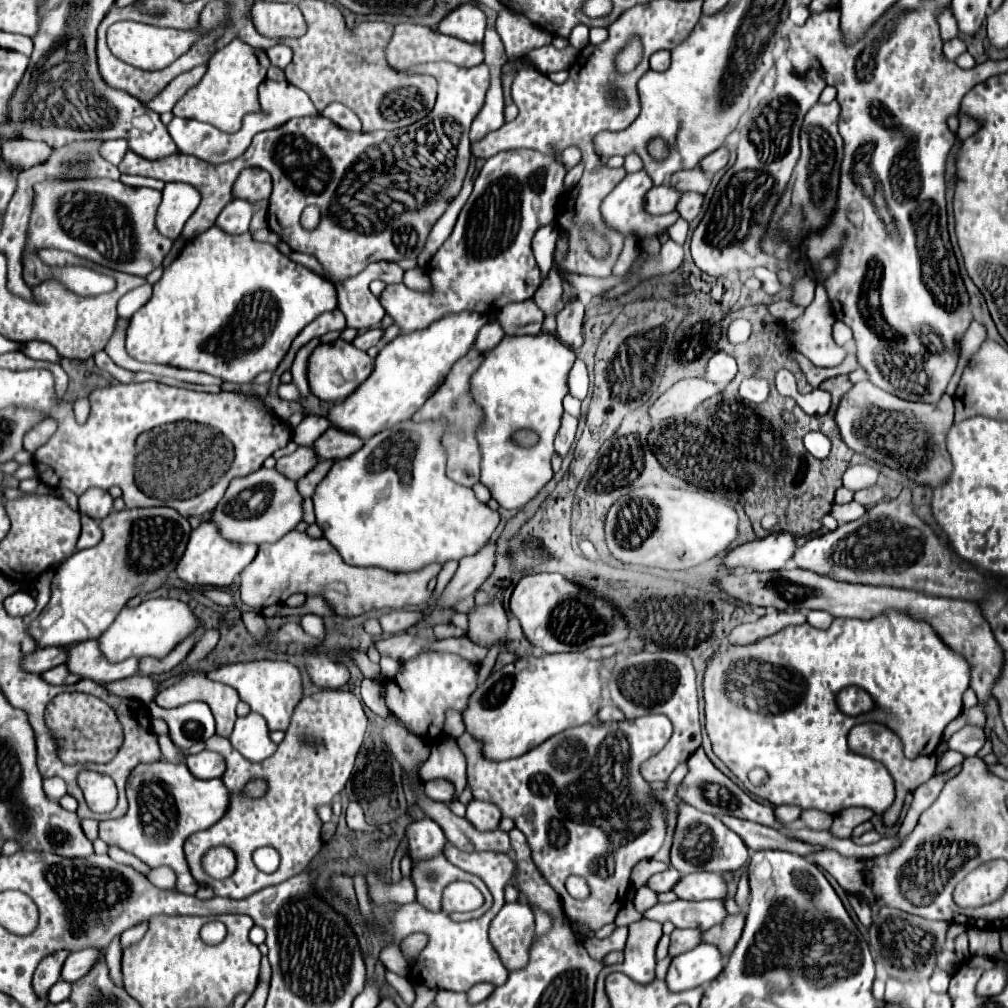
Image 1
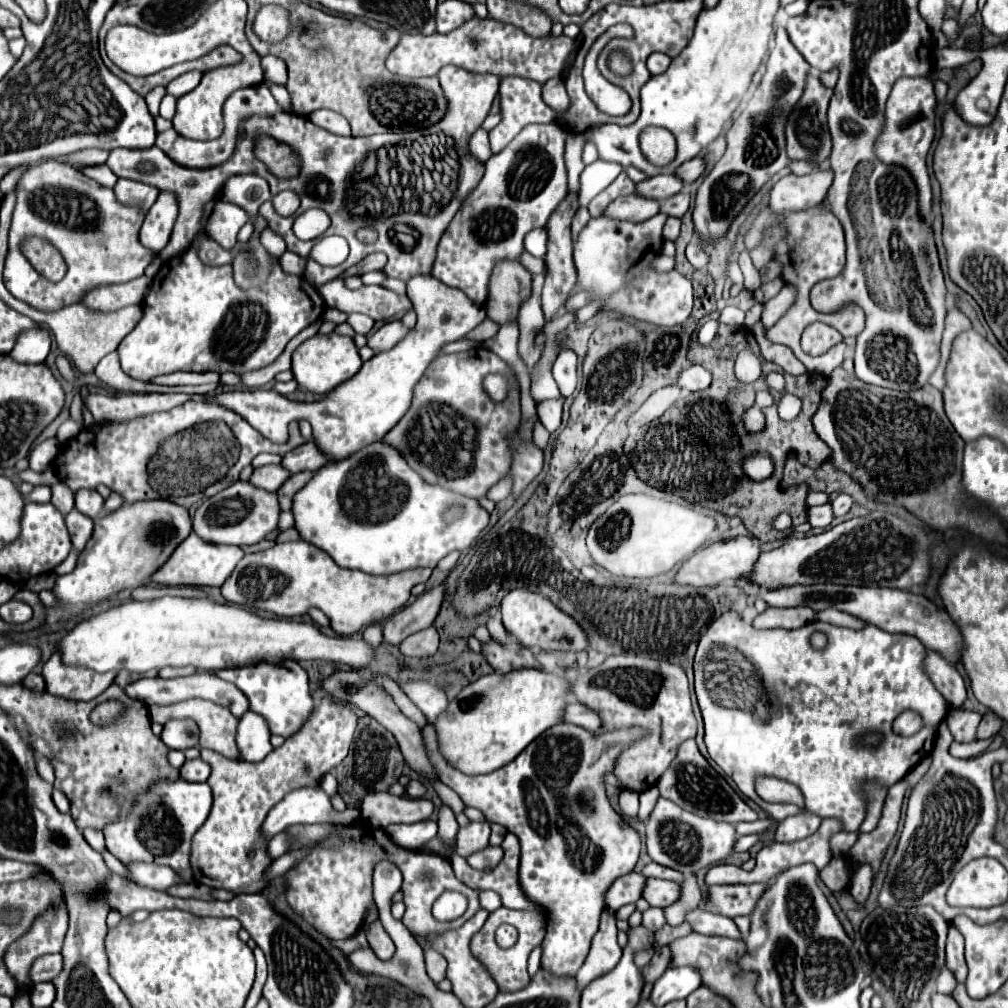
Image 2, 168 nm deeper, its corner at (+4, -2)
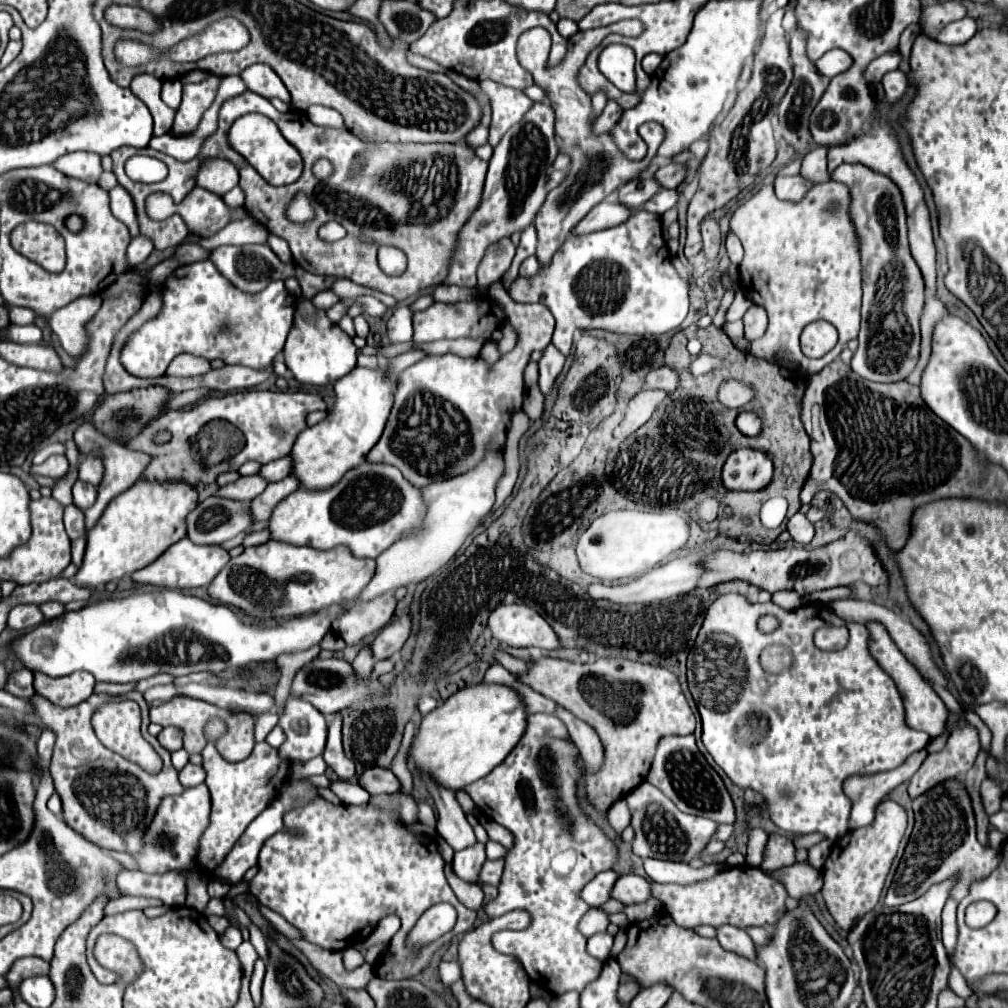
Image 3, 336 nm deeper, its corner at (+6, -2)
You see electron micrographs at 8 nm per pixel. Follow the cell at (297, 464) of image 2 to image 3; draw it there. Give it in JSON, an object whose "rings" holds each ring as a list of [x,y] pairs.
{"rings":[[[283,457],[283,459],[277,459],[273,463],[267,463],[259,469],[259,475],[265,475],[265,481],[267,483],[275,483],[275,481],[281,481],[285,479],[287,475],[291,475],[291,457]]]}

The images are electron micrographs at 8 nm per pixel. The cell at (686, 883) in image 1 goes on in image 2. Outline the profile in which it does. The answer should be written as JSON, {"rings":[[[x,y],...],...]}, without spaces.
{"rings":[[[647,879],[643,897],[651,903],[651,907],[669,907],[681,897],[683,883],[671,883],[663,879]]]}

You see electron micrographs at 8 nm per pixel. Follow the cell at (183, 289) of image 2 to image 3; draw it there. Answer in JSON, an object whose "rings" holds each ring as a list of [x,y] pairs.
{"rings":[[[209,259],[183,265],[165,281],[161,313],[127,339],[121,363],[131,375],[157,377],[165,373],[173,357],[191,353],[207,361],[221,359],[229,365],[265,371],[285,345],[293,313],[295,297],[287,293],[283,281],[273,281],[261,293],[249,295],[233,287]]]}

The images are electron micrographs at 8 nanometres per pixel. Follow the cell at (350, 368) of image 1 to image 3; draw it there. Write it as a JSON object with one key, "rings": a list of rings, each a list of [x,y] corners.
{"rings":[[[305,297],[297,299],[297,319],[283,347],[283,355],[293,377],[299,383],[309,385],[333,383],[339,377],[347,375],[357,363],[357,347],[353,345],[353,339],[337,323],[331,323],[323,309],[317,309]]]}

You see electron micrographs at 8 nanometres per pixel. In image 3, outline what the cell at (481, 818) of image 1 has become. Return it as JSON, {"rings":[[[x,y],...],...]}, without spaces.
{"rings":[[[477,843],[473,847],[467,847],[463,851],[457,851],[453,857],[453,871],[459,879],[467,883],[477,883],[479,871],[485,863],[485,845]]]}

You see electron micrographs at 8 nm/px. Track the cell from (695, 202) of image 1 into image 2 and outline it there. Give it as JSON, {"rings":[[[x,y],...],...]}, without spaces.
{"rings":[[[681,191],[681,193],[665,199],[661,203],[661,211],[667,213],[667,215],[671,215],[671,217],[683,217],[687,213],[687,209],[689,209],[689,203],[691,203],[689,193]]]}

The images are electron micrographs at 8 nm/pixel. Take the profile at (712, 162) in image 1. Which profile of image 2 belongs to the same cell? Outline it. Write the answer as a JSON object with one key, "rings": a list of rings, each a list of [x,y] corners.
{"rings":[[[695,157],[695,159],[687,161],[687,163],[683,163],[683,165],[675,171],[675,175],[681,177],[685,183],[693,183],[697,177],[701,177],[701,173],[705,171],[705,165],[707,165],[707,161],[705,161],[703,157]]]}

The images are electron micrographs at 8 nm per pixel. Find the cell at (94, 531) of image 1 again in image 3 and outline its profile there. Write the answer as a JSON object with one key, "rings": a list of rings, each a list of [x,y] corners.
{"rings":[[[77,505],[65,507],[65,529],[71,541],[81,537],[85,533],[85,523],[83,523],[83,511]]]}

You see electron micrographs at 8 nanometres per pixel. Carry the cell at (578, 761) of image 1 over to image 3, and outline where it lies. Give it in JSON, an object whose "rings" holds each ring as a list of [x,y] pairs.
{"rings":[[[529,715],[529,727],[525,729],[525,737],[519,739],[519,745],[505,757],[501,765],[497,765],[489,775],[481,781],[471,783],[465,791],[471,795],[475,805],[489,815],[493,821],[503,825],[513,835],[513,847],[505,857],[505,873],[499,885],[499,895],[485,905],[485,915],[489,919],[501,917],[509,911],[521,909],[531,915],[531,923],[521,931],[504,930],[493,935],[493,947],[501,953],[509,953],[517,957],[527,971],[529,979],[537,983],[541,989],[551,995],[563,995],[567,991],[583,991],[603,969],[603,963],[589,957],[585,951],[587,939],[579,933],[577,923],[591,909],[581,897],[579,891],[601,871],[611,869],[617,863],[617,847],[605,837],[605,833],[593,825],[577,807],[575,801],[575,779],[579,779],[581,771],[575,765],[577,747],[569,739],[567,727],[561,723],[557,715]]]}

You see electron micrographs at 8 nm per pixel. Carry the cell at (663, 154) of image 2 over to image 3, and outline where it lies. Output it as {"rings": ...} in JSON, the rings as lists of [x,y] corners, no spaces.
{"rings":[[[535,27],[533,31],[527,31],[525,35],[521,35],[521,39],[517,43],[517,57],[519,63],[531,71],[535,85],[539,85],[553,111],[555,111],[555,135],[561,141],[559,143],[559,151],[571,157],[571,165],[569,165],[569,173],[563,179],[563,183],[559,187],[555,187],[553,191],[549,191],[541,211],[537,213],[535,219],[535,227],[537,227],[537,259],[541,261],[541,265],[547,265],[553,257],[553,253],[561,247],[561,243],[567,239],[567,235],[571,233],[571,229],[597,205],[601,203],[607,193],[613,193],[615,189],[619,189],[623,183],[637,179],[641,175],[641,171],[651,163],[651,159],[655,157],[665,131],[659,123],[643,123],[639,127],[639,135],[643,137],[643,141],[647,143],[647,157],[643,161],[629,161],[625,159],[625,155],[621,155],[621,151],[617,149],[617,145],[613,143],[613,137],[609,133],[603,135],[595,135],[593,133],[593,107],[591,107],[591,97],[589,93],[585,93],[581,89],[581,85],[577,83],[577,71],[583,67],[589,51],[593,51],[593,47],[597,47],[607,35],[611,33],[609,27],[599,27],[599,29],[589,29],[589,31],[577,31],[571,39],[569,39],[569,51],[565,55],[565,59],[549,69],[545,67],[551,48],[551,36],[543,27]]]}

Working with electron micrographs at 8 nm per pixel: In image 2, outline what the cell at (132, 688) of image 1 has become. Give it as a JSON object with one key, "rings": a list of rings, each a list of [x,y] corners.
{"rings":[[[195,673],[191,677],[179,677],[179,679],[161,679],[161,677],[139,679],[135,683],[129,683],[125,687],[125,693],[131,699],[139,699],[147,705],[169,705],[169,703],[179,703],[179,701],[185,701],[185,699],[191,699],[191,697],[201,697],[201,699],[227,705],[235,717],[241,717],[249,709],[247,697],[233,683],[219,679],[215,673]]]}

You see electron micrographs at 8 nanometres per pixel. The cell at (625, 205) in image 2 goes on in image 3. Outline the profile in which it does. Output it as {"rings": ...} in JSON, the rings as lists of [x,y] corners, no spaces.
{"rings":[[[601,201],[599,205],[595,205],[581,223],[577,223],[577,227],[573,229],[573,235],[585,235],[585,233],[593,233],[599,229],[609,229],[615,227],[619,223],[623,223],[627,217],[631,215],[631,209],[623,207],[621,203],[607,203]]]}

